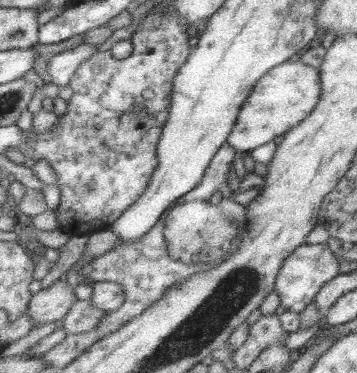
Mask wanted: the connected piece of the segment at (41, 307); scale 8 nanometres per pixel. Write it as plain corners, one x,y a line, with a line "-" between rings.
64,277
51,287
40,290
33,295
29,304
28,314
34,321
33,326
62,321
68,316
76,300
74,286
68,283

